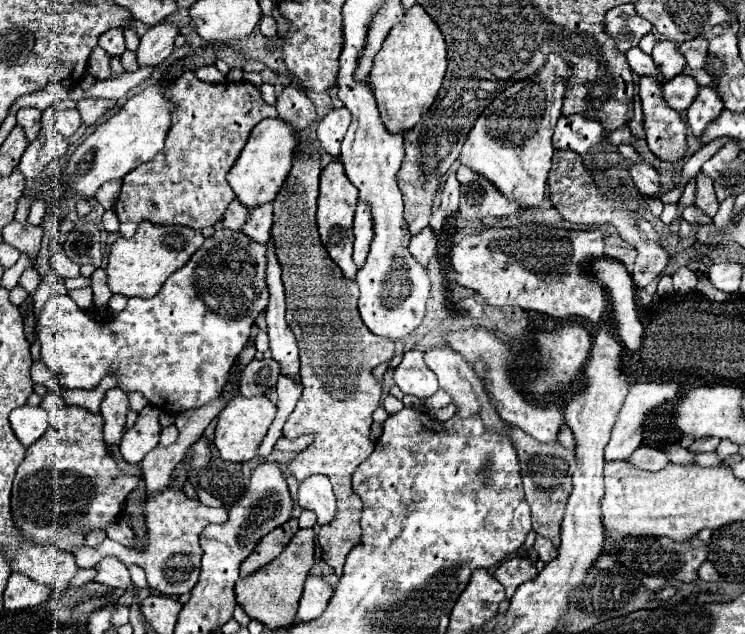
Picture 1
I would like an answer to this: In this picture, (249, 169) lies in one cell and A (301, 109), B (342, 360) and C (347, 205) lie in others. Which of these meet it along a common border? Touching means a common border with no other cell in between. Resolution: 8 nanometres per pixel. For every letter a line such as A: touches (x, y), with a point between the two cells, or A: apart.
A: touches (287, 123)
B: touches (288, 173)
C: apart

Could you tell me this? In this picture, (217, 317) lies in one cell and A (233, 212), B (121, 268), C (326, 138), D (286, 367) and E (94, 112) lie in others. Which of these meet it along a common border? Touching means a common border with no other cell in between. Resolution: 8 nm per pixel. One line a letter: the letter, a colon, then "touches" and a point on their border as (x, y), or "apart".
A: touches (232, 229)
B: touches (170, 275)
C: apart
D: touches (265, 277)
E: apart

